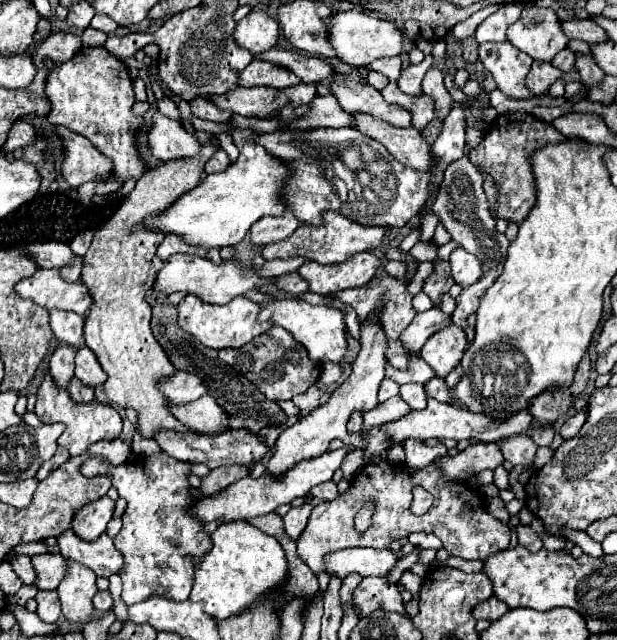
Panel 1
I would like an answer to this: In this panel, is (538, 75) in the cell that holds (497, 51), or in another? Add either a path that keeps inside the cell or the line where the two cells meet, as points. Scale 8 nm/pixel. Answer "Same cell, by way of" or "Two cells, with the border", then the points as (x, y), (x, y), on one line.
Two cells, with the border (532, 96), (525, 88), (524, 79), (534, 61)

